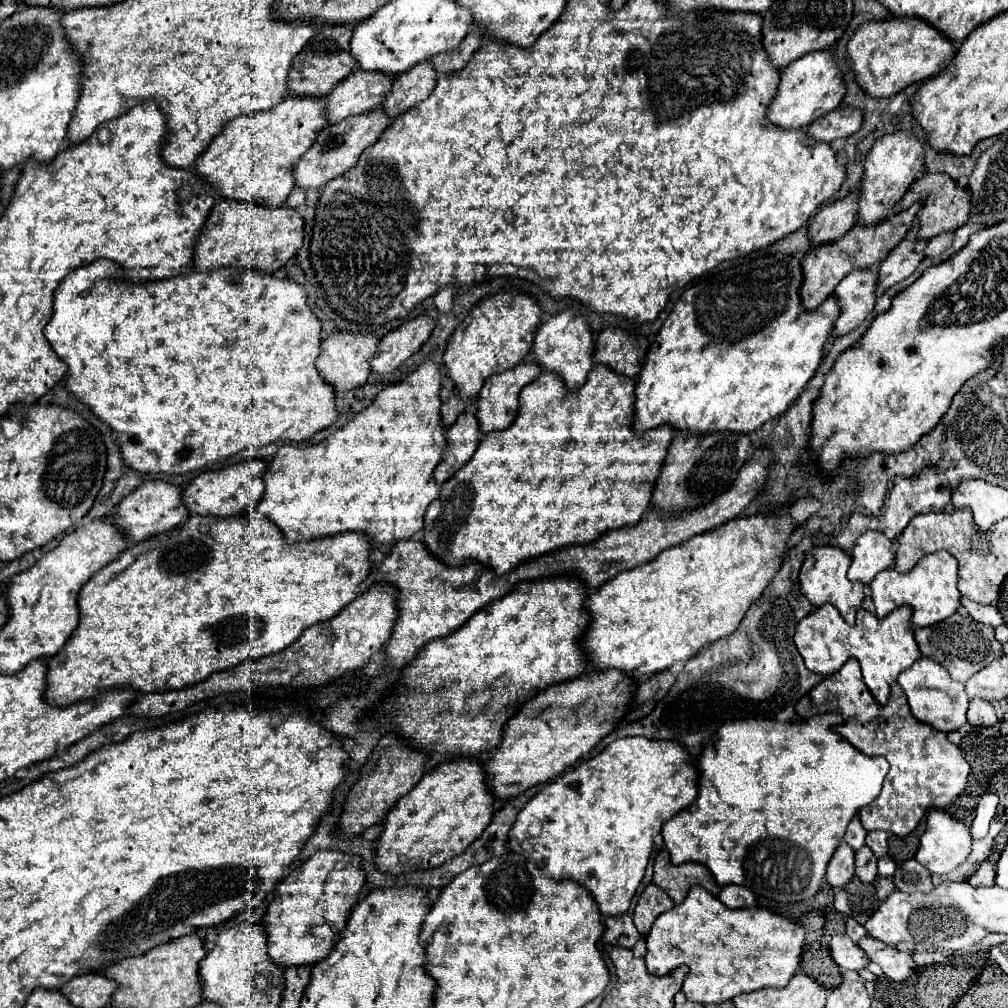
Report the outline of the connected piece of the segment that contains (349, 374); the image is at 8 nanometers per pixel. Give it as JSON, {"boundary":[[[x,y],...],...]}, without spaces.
{"boundary":[[[334,331],[330,337],[322,341],[322,355],[316,361],[316,367],[320,369],[320,375],[324,381],[328,381],[336,391],[348,391],[354,387],[360,387],[366,383],[370,375],[370,361],[376,353],[380,337],[372,333],[352,333],[352,331]]]}

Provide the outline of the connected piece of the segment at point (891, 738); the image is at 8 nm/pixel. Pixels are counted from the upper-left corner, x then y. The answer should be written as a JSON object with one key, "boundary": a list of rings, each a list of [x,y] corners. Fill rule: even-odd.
{"boundary":[[[848,659],[838,673],[820,681],[796,703],[796,713],[802,719],[808,719],[812,715],[832,711],[832,707],[844,717],[842,737],[846,741],[866,755],[884,755],[890,763],[882,793],[858,813],[866,831],[882,829],[898,837],[906,837],[924,819],[928,809],[944,809],[964,791],[970,765],[962,751],[946,739],[946,733],[912,717],[904,691],[898,685],[892,689],[890,701],[886,705],[878,705],[862,679],[860,663],[856,659]]]}

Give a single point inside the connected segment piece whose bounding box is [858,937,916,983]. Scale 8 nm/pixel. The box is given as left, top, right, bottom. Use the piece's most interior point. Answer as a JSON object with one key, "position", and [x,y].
{"position":[897,965]}

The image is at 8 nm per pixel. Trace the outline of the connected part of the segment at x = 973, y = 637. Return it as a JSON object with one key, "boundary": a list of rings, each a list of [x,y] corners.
{"boundary":[[[954,613],[952,617],[940,621],[936,625],[916,629],[914,637],[916,637],[916,643],[922,651],[922,655],[932,657],[940,665],[944,665],[944,669],[948,669],[950,677],[960,681],[960,683],[968,681],[974,673],[978,673],[980,669],[988,667],[994,659],[1004,655],[1002,645],[994,639],[994,629],[992,627],[980,625],[972,617],[962,617],[960,613]]]}

